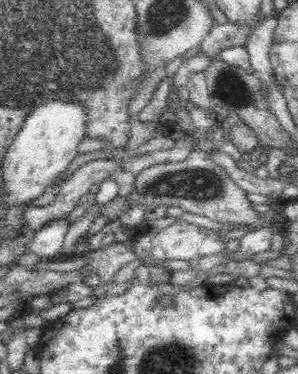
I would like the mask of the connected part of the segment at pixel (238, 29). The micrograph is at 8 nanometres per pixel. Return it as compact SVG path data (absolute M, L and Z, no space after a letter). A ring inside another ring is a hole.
M227 22L215 23L206 35L204 41L199 45L199 52L208 54L209 59L214 61L221 55L224 49L232 46L244 46L251 35L250 30L244 24Z

